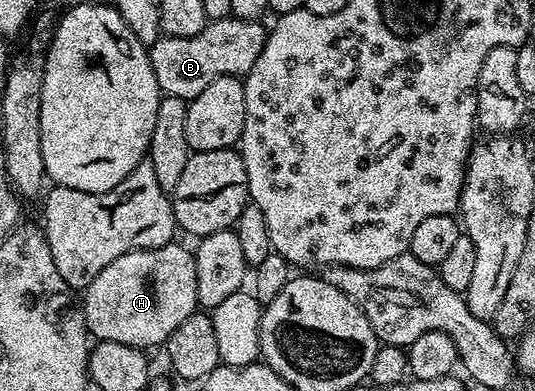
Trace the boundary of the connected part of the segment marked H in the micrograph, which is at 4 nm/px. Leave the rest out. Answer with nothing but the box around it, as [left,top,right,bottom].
[81,240,198,350]

